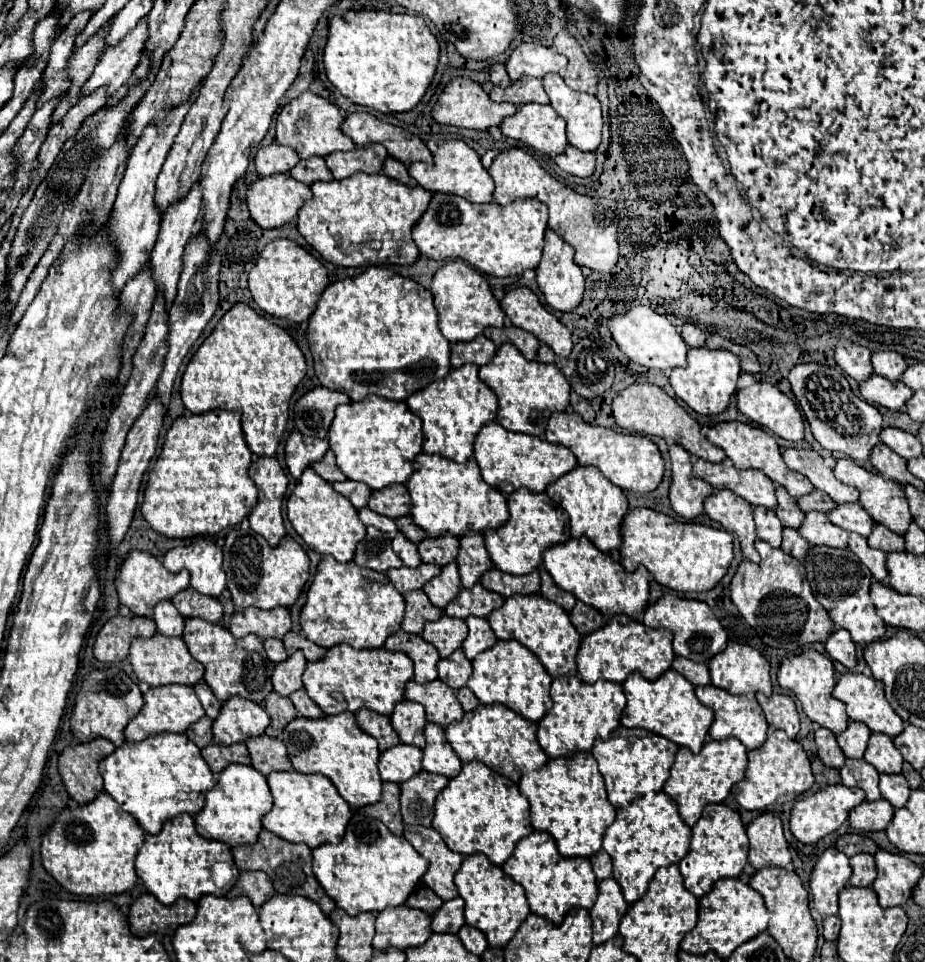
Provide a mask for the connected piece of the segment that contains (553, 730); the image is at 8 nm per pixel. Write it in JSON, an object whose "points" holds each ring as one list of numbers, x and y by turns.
{"points":[[558,677,552,681,550,697,554,707,538,723,538,741,550,759,572,757,574,753,590,751,598,737,606,739,616,727,620,727,620,715,626,707,622,685,604,679,598,679,594,685,590,685,580,677]]}

